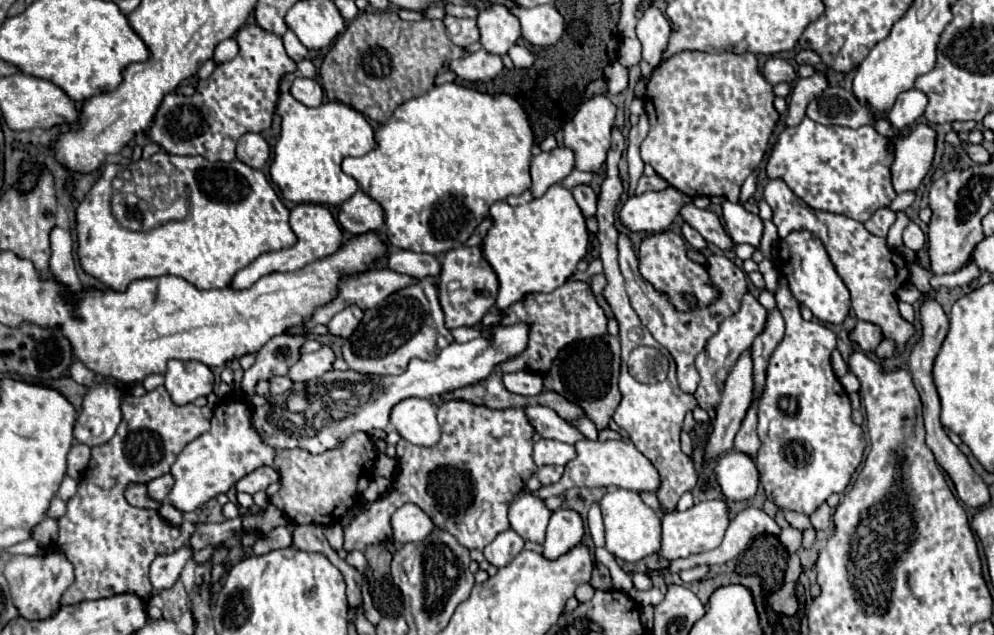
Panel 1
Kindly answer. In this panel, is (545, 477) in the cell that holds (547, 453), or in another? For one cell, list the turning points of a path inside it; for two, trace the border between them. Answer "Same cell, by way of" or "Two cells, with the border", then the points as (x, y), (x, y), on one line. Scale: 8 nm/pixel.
Two cells, with the border (539, 468), (545, 467), (546, 465), (565, 466)

